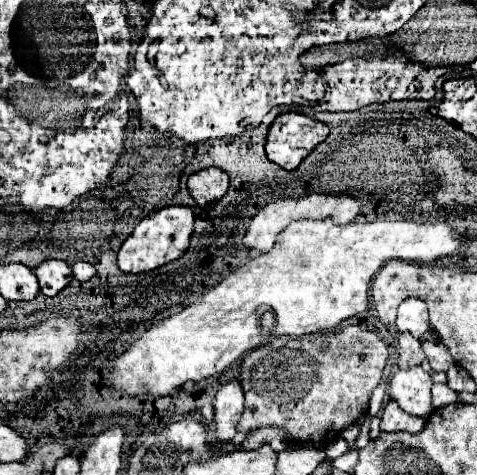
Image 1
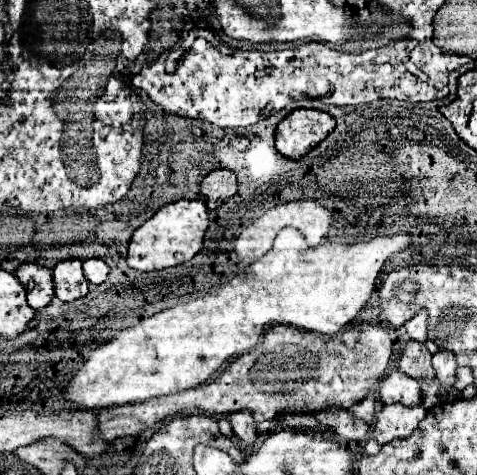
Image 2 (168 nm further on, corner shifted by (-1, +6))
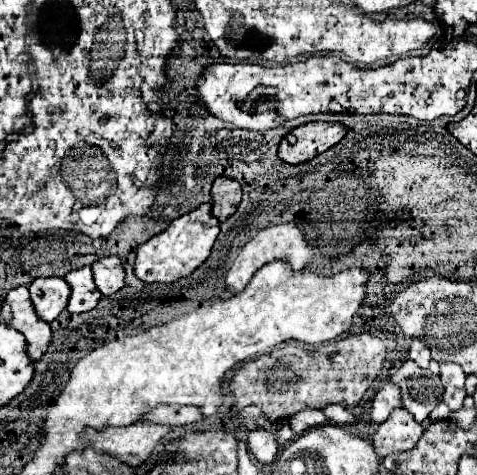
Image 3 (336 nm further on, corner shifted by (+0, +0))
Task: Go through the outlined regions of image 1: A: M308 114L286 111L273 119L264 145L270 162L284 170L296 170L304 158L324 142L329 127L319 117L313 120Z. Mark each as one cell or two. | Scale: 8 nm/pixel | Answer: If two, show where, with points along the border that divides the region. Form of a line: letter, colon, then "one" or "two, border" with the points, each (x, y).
A: one

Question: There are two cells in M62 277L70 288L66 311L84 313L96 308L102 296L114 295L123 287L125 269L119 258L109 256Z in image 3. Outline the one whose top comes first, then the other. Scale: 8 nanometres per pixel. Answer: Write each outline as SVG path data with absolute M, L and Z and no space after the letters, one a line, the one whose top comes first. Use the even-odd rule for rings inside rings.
M116 256L104 257L90 265L95 287L102 296L117 293L124 285L125 269Z
M90 265L70 270L69 273L62 277L70 288L66 311L84 313L96 308L97 303L102 298L102 294L95 287Z

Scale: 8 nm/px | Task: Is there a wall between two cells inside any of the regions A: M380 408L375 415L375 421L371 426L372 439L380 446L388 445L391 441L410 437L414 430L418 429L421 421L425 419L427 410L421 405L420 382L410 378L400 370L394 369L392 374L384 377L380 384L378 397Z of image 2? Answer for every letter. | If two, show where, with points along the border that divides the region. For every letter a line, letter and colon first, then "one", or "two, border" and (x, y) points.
A: two, border (421, 405), (404, 405), (397, 402), (380, 406)

